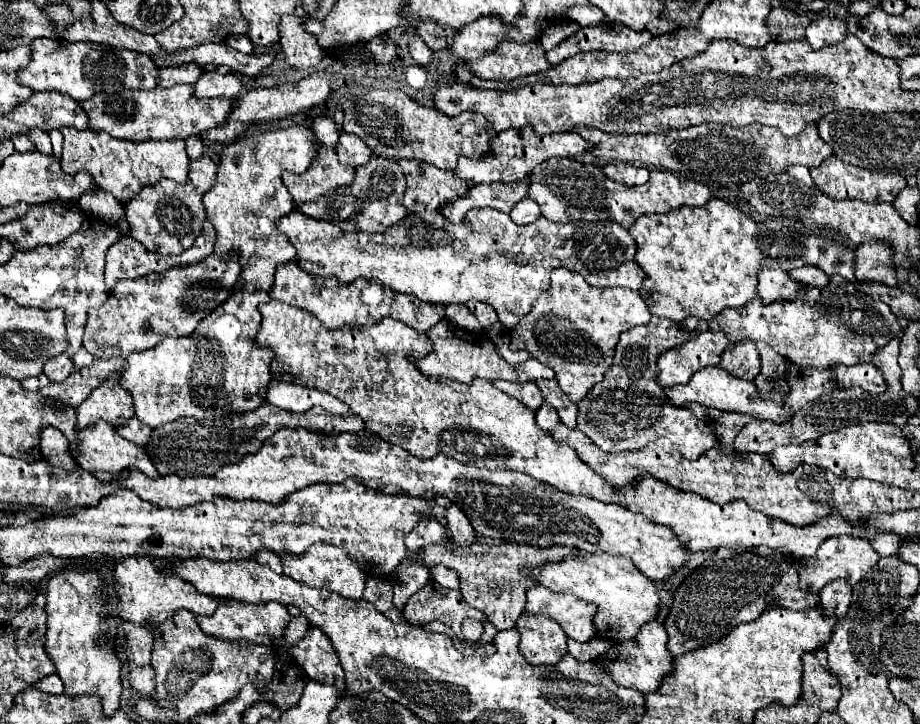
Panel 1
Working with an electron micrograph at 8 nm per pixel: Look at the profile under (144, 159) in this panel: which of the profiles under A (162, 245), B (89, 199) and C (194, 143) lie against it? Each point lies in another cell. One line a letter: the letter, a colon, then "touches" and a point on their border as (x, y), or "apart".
A: touches (155, 184)
B: touches (109, 193)
C: touches (186, 150)

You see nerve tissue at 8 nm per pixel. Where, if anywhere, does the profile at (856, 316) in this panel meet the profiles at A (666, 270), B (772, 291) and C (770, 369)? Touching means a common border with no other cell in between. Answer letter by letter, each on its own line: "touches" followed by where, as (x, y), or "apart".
A: touches (731, 307)
B: touches (779, 298)
C: touches (774, 350)

